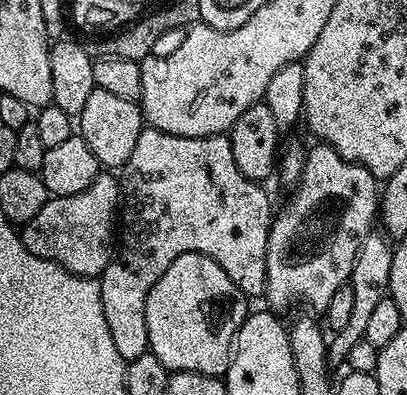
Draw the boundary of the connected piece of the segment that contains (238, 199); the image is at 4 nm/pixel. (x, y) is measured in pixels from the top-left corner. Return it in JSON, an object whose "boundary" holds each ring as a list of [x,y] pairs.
{"boundary":[[[146,127],[138,135],[138,143],[135,145],[130,159],[126,159],[126,163],[122,166],[123,173],[124,177],[119,178],[122,194],[122,224],[118,229],[118,248],[115,250],[112,262],[104,268],[104,272],[100,274],[98,280],[102,291],[102,311],[106,315],[106,327],[110,327],[110,339],[114,339],[114,348],[127,363],[138,359],[138,355],[149,352],[148,332],[146,331],[146,295],[150,295],[150,287],[154,287],[154,283],[158,283],[158,279],[162,279],[166,267],[170,267],[170,263],[174,263],[174,259],[178,259],[178,255],[186,255],[187,253],[206,255],[210,259],[214,259],[214,263],[218,263],[218,267],[222,267],[222,271],[226,271],[226,275],[230,275],[230,279],[234,279],[234,283],[244,292],[245,297],[255,299],[255,297],[263,298],[265,296],[266,247],[268,246],[274,208],[272,209],[272,201],[268,198],[267,191],[264,190],[265,186],[259,181],[246,179],[246,175],[242,175],[242,171],[238,171],[238,163],[234,163],[234,151],[230,151],[230,143],[227,136],[224,135],[183,137]]]}

